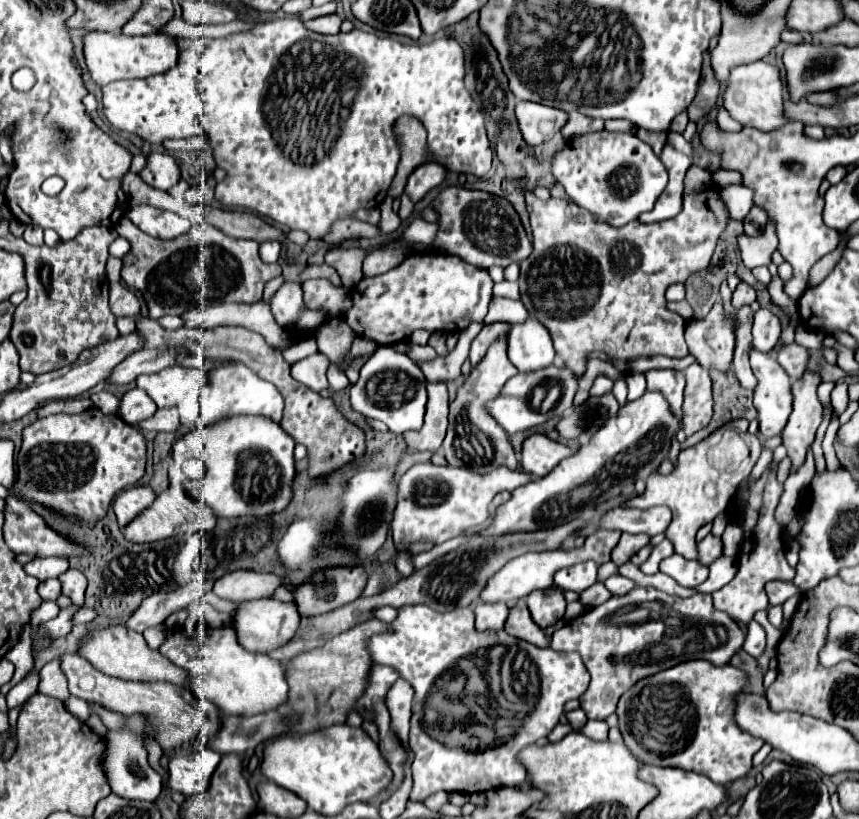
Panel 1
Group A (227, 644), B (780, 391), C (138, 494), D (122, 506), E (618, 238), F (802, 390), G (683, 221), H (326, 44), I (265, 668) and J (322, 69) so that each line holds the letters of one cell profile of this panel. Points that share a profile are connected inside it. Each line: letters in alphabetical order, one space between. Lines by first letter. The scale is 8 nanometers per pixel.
A I
B
C D
E G
F
H J

